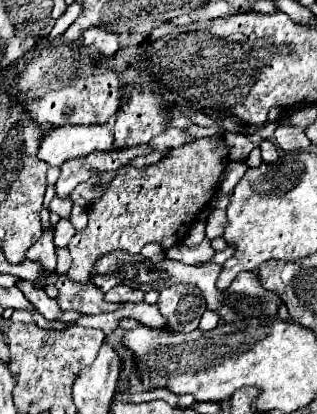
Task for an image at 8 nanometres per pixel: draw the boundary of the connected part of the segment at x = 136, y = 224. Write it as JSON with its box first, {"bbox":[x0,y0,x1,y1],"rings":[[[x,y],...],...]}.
{"bbox":[68,135,228,283],"rings":[[[212,135],[170,149],[156,165],[146,165],[142,169],[122,167],[104,195],[86,207],[88,227],[76,233],[68,245],[72,255],[72,267],[68,271],[70,281],[94,283],[94,265],[112,251],[140,253],[148,243],[158,243],[166,251],[178,245],[200,217],[200,211],[208,207],[226,165],[228,147],[224,137]]]}

